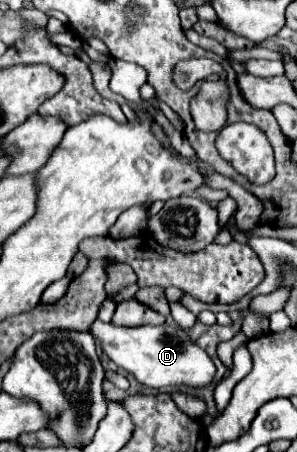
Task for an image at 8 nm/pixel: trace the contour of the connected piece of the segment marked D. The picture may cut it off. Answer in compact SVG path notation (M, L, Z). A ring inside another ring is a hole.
M96 320L92 324L92 336L102 342L108 358L126 368L140 384L148 388L166 388L166 386L190 386L206 388L216 376L216 366L212 358L190 340L186 330L170 324L160 326L138 326L138 328L120 328L114 324L104 324Z

